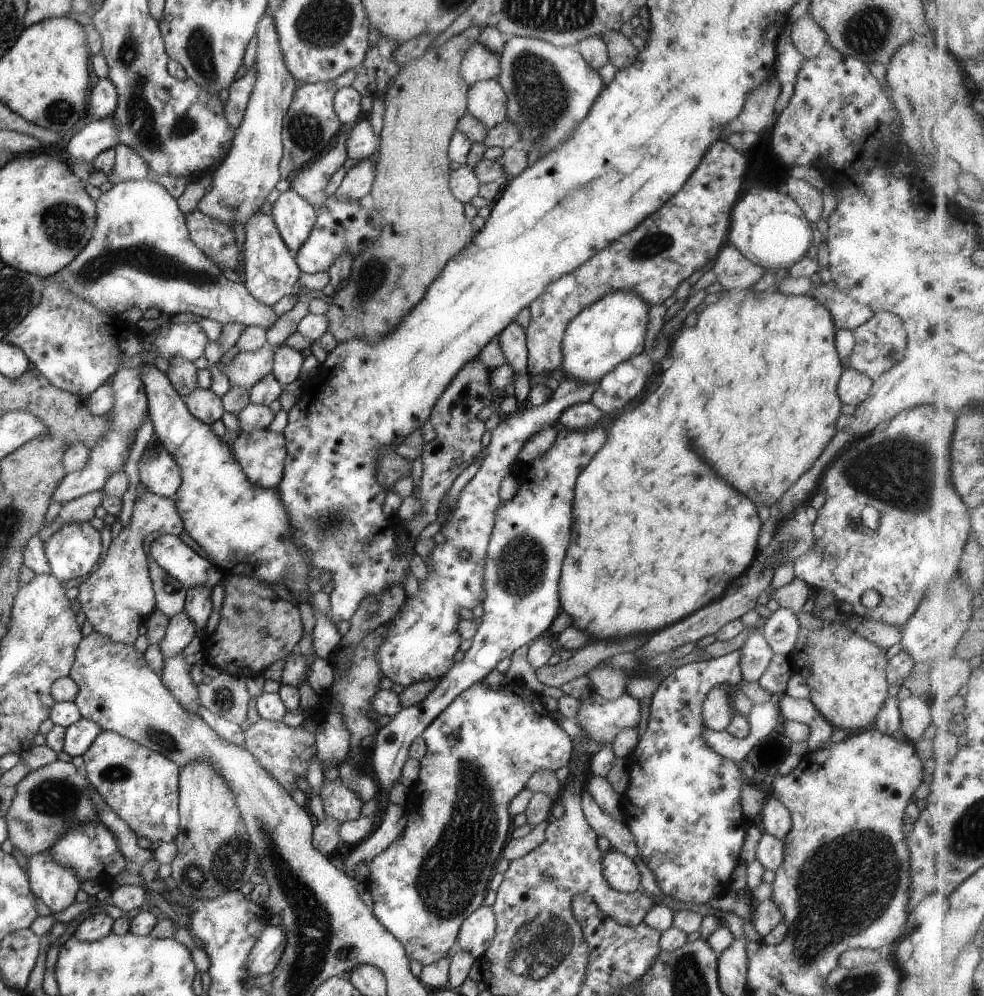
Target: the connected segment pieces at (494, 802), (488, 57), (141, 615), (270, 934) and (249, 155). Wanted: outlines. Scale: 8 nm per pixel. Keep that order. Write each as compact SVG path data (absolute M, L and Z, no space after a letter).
M482 681L474 682L462 690L422 731L426 746L425 754L418 761L418 776L413 786L410 786L406 803L403 806L407 824L405 824L399 837L391 841L389 846L383 849L381 854L376 854L373 860L369 861L368 877L365 878L365 885L371 895L371 912L377 918L379 924L388 933L391 933L401 946L407 960L415 960L421 966L437 962L447 954L447 950L453 945L460 927L460 924L483 903L486 886L494 872L494 866L500 858L501 850L509 838L511 832L511 816L508 814L508 806L511 799L519 792L527 782L527 779L537 770L555 770L568 767L570 754L572 753L572 742L569 735L559 728L559 725L551 720L549 714L540 704L539 694L525 684L519 682L507 682L499 688L485 687Z
M475 42L467 52L463 54L458 76L463 78L463 82L470 87L477 81L495 79L499 74L500 54L495 54L487 48L483 48L479 42Z
M139 492L133 502L133 510L127 526L117 536L112 535L111 544L99 566L77 586L77 602L92 632L101 634L111 643L132 646L139 636L139 626L145 623L155 610L155 598L149 579L147 558L143 542L147 536L178 535L184 529L171 497Z
M272 921L259 934L251 952L247 954L247 976L254 978L270 973L279 960L285 946L285 934L278 923Z
M263 11L256 24L255 80L253 90L234 132L230 149L212 173L211 190L203 195L196 209L215 222L223 222L241 235L245 222L260 212L265 198L279 182L278 162L282 155L281 128L283 114L291 104L295 79L287 72L283 54L279 50L273 16Z

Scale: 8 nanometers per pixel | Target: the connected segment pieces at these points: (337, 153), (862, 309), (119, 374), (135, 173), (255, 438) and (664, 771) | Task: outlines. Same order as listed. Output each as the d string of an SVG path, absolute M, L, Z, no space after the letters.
M353 120L351 124L341 124L339 132L337 132L337 142L321 158L311 162L307 168L299 170L289 181L290 187L307 202L310 202L316 212L325 202L325 185L333 173L339 170L339 167L345 162L347 153L345 150L345 136L351 130L351 126L355 126L357 120Z
M832 281L827 284L814 285L809 292L805 292L805 296L815 298L821 306L829 310L836 330L852 331L875 313L871 312L869 306L855 302L855 299L847 298L846 293L840 291L836 283Z
M137 365L122 366L110 378L112 408L105 412L108 430L95 443L88 447L88 458L83 468L69 472L59 482L50 502L59 505L70 502L86 493L101 491L107 478L122 470L137 431L147 417L147 396L142 384L142 373Z
M117 144L114 147L114 152L114 162L108 175L108 182L115 185L119 182L147 178L149 170L133 150Z
M267 428L251 432L238 432L229 444L229 450L241 466L247 480L261 488L275 488L283 475L285 439L281 432L269 432Z
M739 650L691 662L665 674L651 696L645 732L625 759L630 780L620 800L624 823L637 846L638 856L655 873L657 888L676 902L705 904L711 898L719 898L729 889L731 872L741 862L740 848L748 822L739 804L739 792L746 778L737 762L721 758L701 738L701 728L707 728L701 716L703 698L715 684L737 685L739 680Z

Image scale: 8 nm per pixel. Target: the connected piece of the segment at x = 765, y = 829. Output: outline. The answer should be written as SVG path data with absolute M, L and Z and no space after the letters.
M768 796L765 799L759 815L757 823L763 833L783 840L787 832L791 830L789 810L773 797Z

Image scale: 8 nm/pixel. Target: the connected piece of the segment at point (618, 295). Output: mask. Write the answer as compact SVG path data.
M631 290L611 291L583 307L564 328L561 339L561 372L565 378L589 384L601 380L617 364L643 351L647 330L647 302Z

